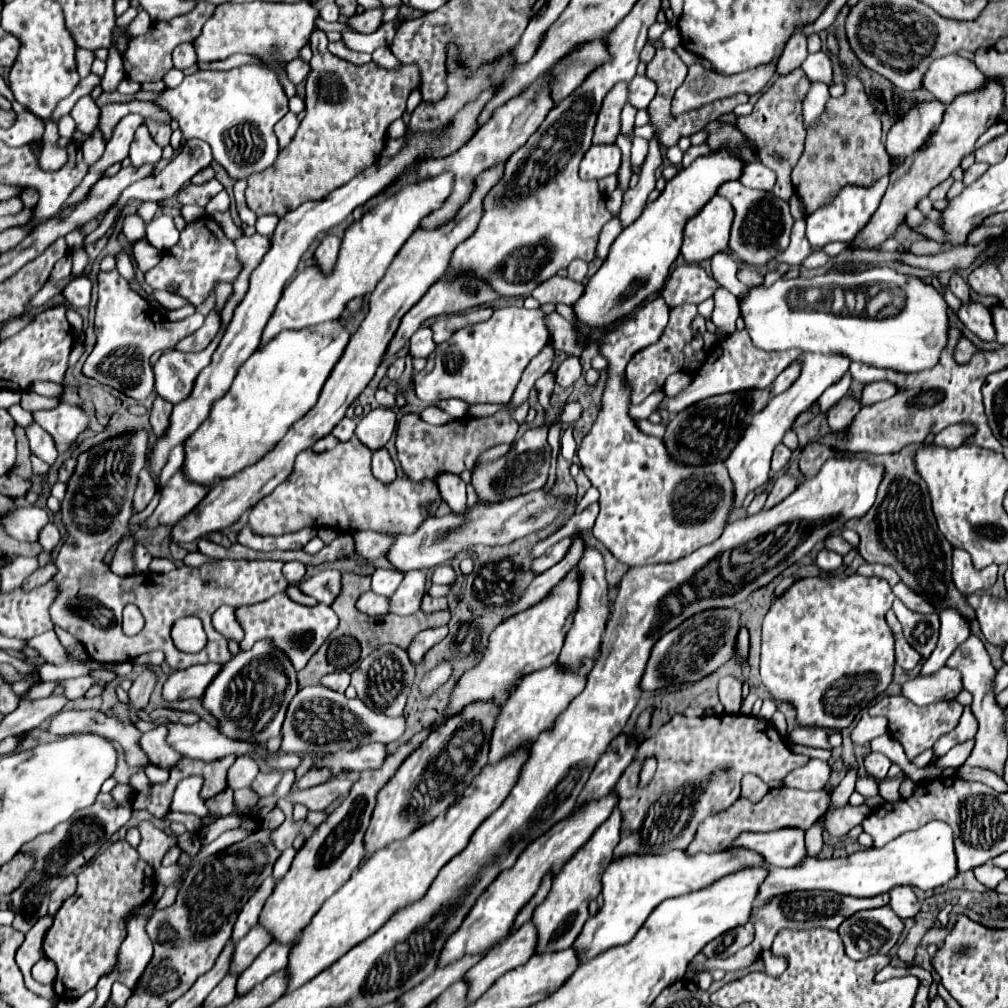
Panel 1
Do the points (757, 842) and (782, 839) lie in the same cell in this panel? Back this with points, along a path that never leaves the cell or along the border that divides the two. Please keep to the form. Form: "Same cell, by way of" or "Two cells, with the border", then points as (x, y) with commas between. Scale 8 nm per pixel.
Same cell, by way of (769, 839)

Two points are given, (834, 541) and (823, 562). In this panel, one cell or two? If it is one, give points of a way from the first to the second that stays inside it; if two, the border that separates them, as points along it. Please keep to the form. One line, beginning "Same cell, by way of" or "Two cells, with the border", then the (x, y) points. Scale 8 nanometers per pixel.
Two cells, with the border (825, 548), (835, 551), (837, 552), (837, 554), (842, 554), (844, 557)

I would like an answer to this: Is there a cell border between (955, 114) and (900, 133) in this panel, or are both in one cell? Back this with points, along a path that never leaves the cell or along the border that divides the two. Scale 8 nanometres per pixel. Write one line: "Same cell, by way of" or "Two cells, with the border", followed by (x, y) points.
Two cells, with the border (901, 162), (912, 156), (919, 148), (922, 148), (922, 145), (925, 145), (926, 141), (937, 131), (937, 128), (941, 125), (946, 105)

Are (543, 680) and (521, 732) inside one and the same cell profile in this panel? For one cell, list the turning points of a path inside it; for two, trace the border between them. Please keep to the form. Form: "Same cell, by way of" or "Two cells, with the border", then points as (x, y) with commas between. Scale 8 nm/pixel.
Same cell, by way of (540, 698)

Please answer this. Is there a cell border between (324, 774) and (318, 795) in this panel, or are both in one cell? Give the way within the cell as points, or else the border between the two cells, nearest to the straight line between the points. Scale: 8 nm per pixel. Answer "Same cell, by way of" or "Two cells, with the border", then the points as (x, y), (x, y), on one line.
Two cells, with the border (297, 789), (307, 790), (307, 788), (319, 786), (319, 784), (323, 784), (323, 782), (327, 782), (329, 779), (333, 778)

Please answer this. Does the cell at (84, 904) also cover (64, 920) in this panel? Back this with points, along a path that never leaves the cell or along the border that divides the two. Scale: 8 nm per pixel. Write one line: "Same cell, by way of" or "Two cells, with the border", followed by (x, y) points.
Same cell, by way of (67, 924)

